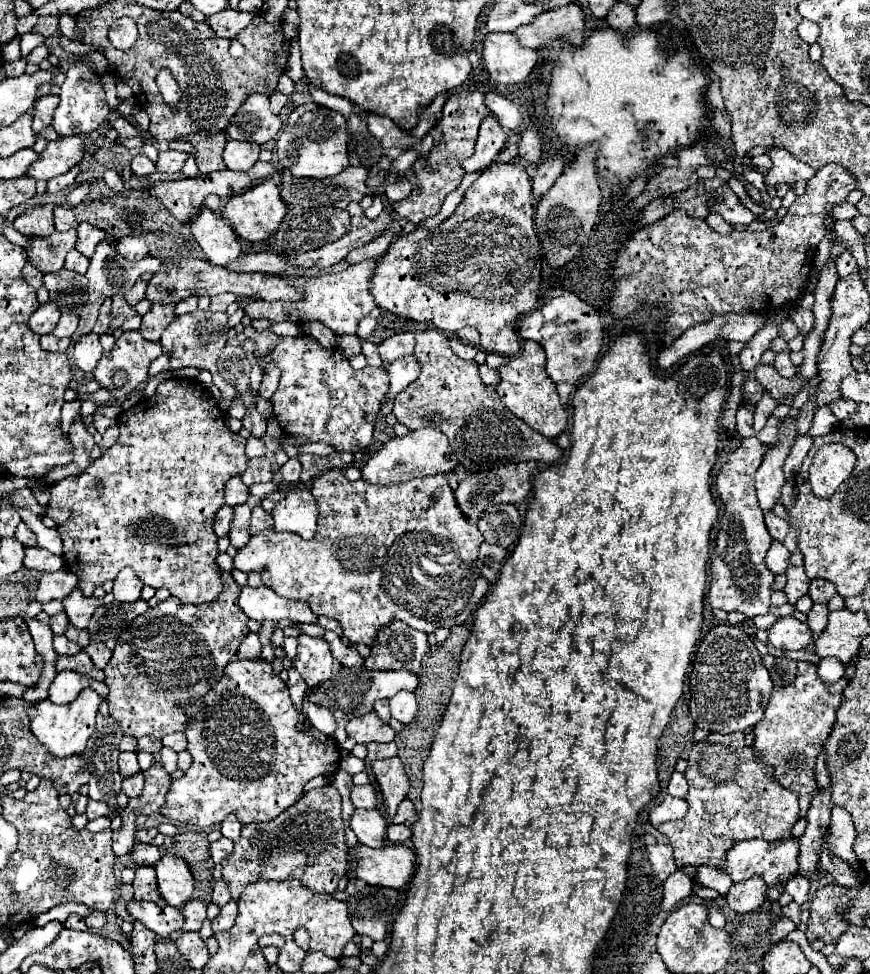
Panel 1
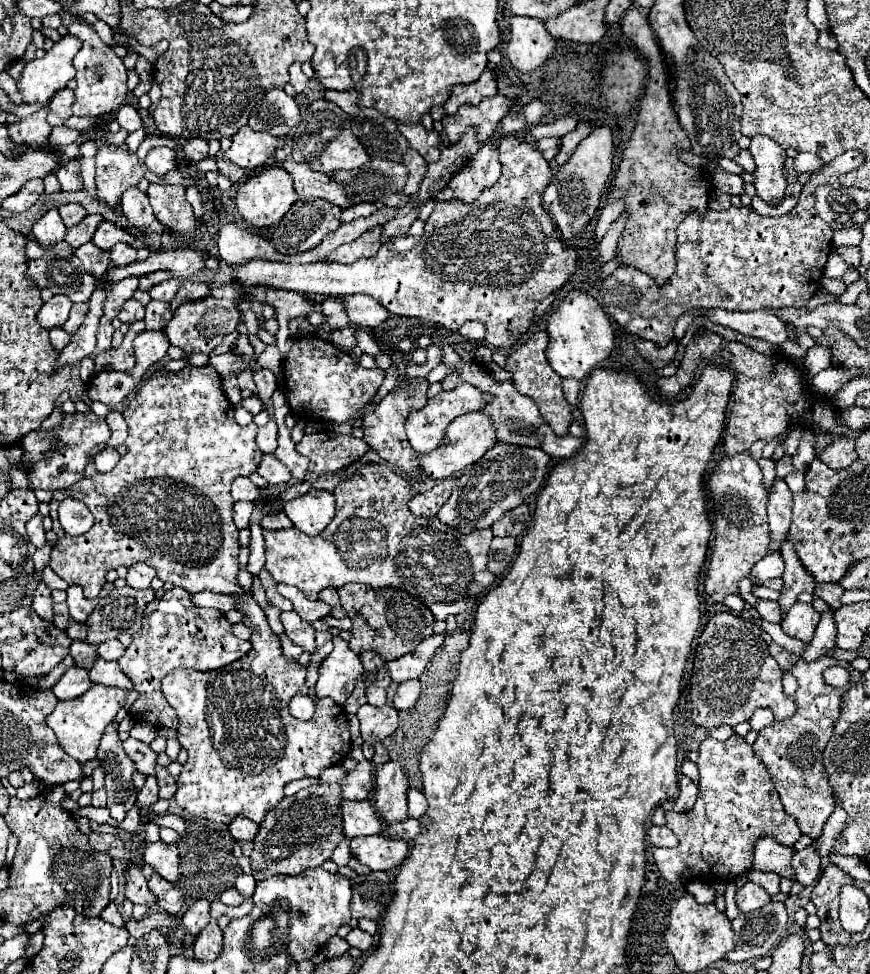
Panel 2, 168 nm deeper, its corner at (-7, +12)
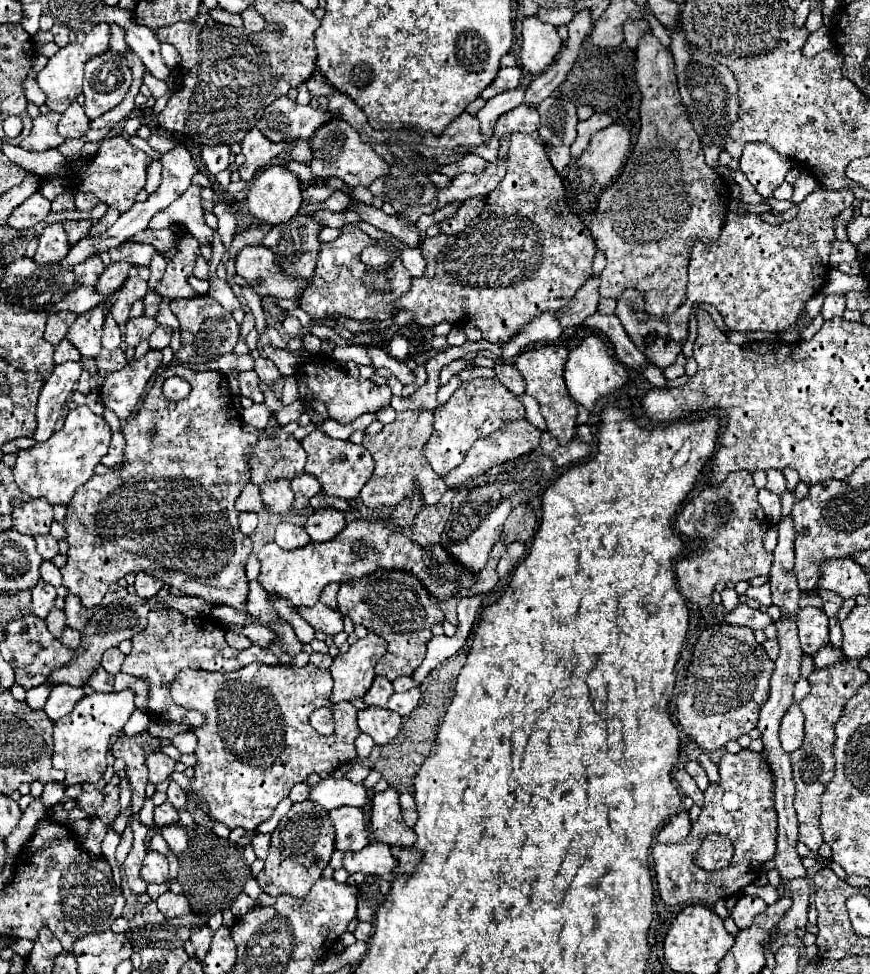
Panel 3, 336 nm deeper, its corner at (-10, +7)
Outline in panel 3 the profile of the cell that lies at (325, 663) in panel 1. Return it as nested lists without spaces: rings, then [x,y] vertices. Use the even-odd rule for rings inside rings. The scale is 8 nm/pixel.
[[[368,633],[364,639],[358,639],[354,645],[350,645],[346,653],[340,653],[330,665],[334,679],[330,701],[340,703],[364,697],[376,677],[374,667],[384,655],[386,641],[376,633]]]

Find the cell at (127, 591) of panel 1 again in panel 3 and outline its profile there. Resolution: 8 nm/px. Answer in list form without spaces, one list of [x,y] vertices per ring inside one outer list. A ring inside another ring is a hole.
[[[138,573],[136,575],[136,583],[134,583],[134,587],[136,587],[136,593],[140,595],[140,597],[144,597],[144,599],[150,599],[150,597],[154,597],[156,593],[158,593],[158,589],[162,589],[162,581],[160,579],[156,579],[156,577],[152,577],[152,575],[148,575],[148,573]]]

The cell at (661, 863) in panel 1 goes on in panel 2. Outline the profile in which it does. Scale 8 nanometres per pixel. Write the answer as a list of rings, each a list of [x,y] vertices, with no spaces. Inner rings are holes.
[[[651,826],[649,840],[653,842],[653,846],[661,846],[661,848],[675,848],[679,844],[679,838],[667,826]]]

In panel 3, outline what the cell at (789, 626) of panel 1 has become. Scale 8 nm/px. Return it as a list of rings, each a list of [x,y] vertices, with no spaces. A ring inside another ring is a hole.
[[[816,607],[800,609],[796,623],[802,651],[806,655],[814,655],[828,643],[828,617],[822,613],[822,609]]]

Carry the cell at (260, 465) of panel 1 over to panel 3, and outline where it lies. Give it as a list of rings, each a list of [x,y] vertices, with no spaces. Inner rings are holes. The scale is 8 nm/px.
[[[270,481],[266,485],[260,485],[262,505],[268,513],[284,515],[292,507],[292,489],[290,481]]]

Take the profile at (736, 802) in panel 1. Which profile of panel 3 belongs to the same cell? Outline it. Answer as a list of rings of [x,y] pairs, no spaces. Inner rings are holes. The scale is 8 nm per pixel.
[[[742,749],[732,755],[726,753],[718,765],[720,785],[710,785],[704,791],[704,805],[698,821],[692,823],[692,831],[686,841],[656,845],[652,851],[656,863],[656,879],[658,891],[666,905],[692,905],[702,903],[714,907],[718,899],[728,899],[742,891],[746,885],[754,883],[760,875],[760,869],[766,861],[774,857],[776,851],[776,809],[774,809],[774,783],[768,763],[762,753],[754,753],[750,749]],[[708,833],[728,835],[736,853],[732,863],[718,871],[710,873],[698,869],[692,861],[692,853],[700,847]]]

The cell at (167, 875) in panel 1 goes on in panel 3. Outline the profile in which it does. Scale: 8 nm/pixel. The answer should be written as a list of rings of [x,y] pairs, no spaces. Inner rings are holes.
[[[150,851],[146,855],[146,861],[140,869],[140,877],[146,883],[162,883],[168,879],[168,859],[156,851]]]

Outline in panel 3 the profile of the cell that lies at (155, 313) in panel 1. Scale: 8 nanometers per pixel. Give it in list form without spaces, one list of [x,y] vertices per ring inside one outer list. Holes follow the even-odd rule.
[[[158,325],[156,331],[150,335],[148,343],[150,343],[150,349],[158,349],[162,351],[164,347],[170,345],[170,337],[172,337],[172,329],[166,327],[166,325]]]

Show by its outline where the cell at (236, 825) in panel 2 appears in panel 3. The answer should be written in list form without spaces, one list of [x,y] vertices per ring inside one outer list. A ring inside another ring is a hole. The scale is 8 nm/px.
[[[256,835],[250,843],[252,843],[252,847],[254,847],[256,857],[258,857],[258,859],[266,859],[268,847],[270,847],[270,835]]]

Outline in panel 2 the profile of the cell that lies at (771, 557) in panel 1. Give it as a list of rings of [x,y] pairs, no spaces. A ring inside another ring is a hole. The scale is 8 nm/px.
[[[771,552],[763,560],[759,560],[759,564],[755,564],[751,578],[755,584],[763,584],[765,580],[779,578],[781,574],[783,574],[783,558],[779,552]]]

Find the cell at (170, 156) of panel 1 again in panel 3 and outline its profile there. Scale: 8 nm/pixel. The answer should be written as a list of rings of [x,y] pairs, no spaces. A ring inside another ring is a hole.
[[[224,143],[222,145],[208,145],[202,149],[202,161],[206,163],[208,171],[214,175],[228,169],[230,155],[232,155],[232,149],[230,149],[230,145],[224,145]]]

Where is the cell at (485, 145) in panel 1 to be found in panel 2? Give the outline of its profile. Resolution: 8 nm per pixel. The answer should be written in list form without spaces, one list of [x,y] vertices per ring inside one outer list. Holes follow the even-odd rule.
[[[487,140],[477,154],[473,154],[467,164],[451,178],[447,188],[443,188],[435,200],[453,200],[459,198],[463,202],[473,202],[479,192],[499,178],[501,164],[499,164],[499,140],[493,144]]]

